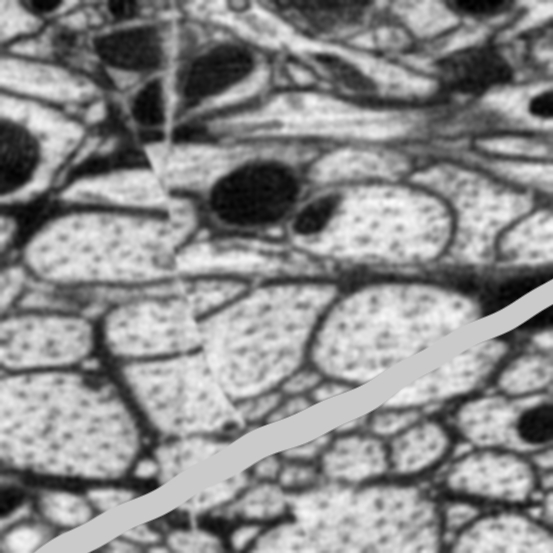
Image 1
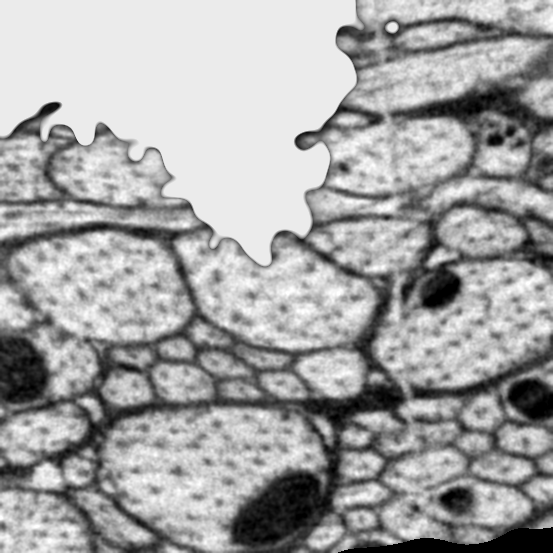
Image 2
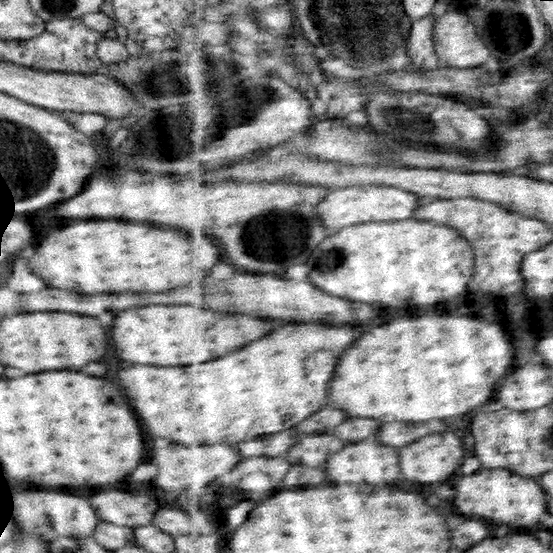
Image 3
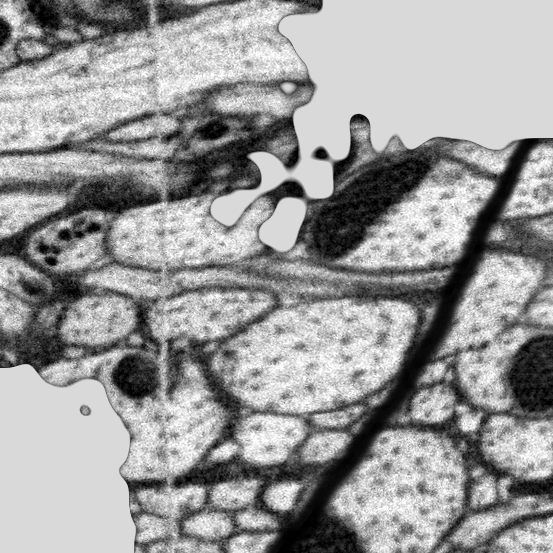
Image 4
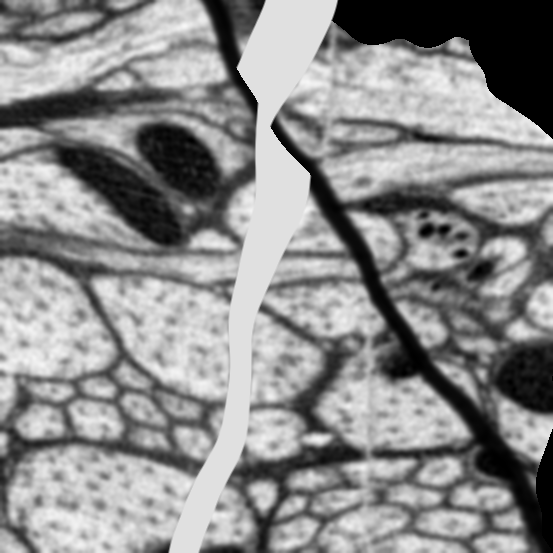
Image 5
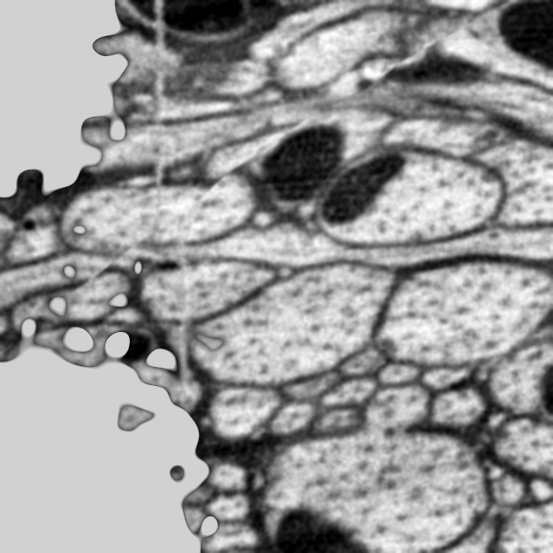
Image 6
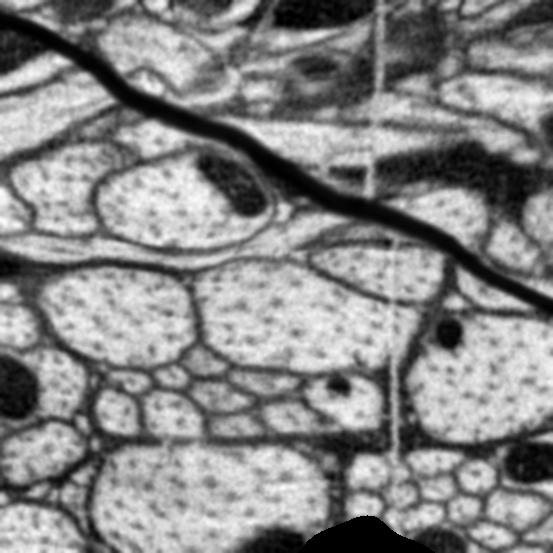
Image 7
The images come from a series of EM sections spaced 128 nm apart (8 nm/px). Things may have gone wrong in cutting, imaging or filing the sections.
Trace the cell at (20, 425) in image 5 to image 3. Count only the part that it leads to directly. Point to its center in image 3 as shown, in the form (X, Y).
(433, 460)

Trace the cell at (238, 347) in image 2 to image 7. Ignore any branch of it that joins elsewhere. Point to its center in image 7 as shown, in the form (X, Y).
(259, 383)

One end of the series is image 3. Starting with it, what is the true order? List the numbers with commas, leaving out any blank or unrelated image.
3, 1, 7, 6, 2, 5, 4

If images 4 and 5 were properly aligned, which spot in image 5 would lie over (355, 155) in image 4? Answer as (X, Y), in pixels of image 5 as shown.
(122, 138)

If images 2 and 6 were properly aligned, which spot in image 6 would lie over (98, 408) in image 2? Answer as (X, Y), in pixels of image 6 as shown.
(497, 424)

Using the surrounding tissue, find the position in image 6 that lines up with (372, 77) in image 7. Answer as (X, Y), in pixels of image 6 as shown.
(165, 86)

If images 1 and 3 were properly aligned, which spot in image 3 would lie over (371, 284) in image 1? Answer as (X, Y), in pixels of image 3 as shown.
(403, 317)

